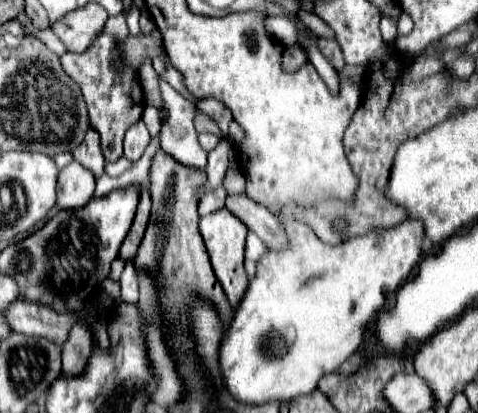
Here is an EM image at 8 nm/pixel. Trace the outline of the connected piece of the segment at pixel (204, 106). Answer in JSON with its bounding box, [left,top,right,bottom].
[197,99,231,135]

